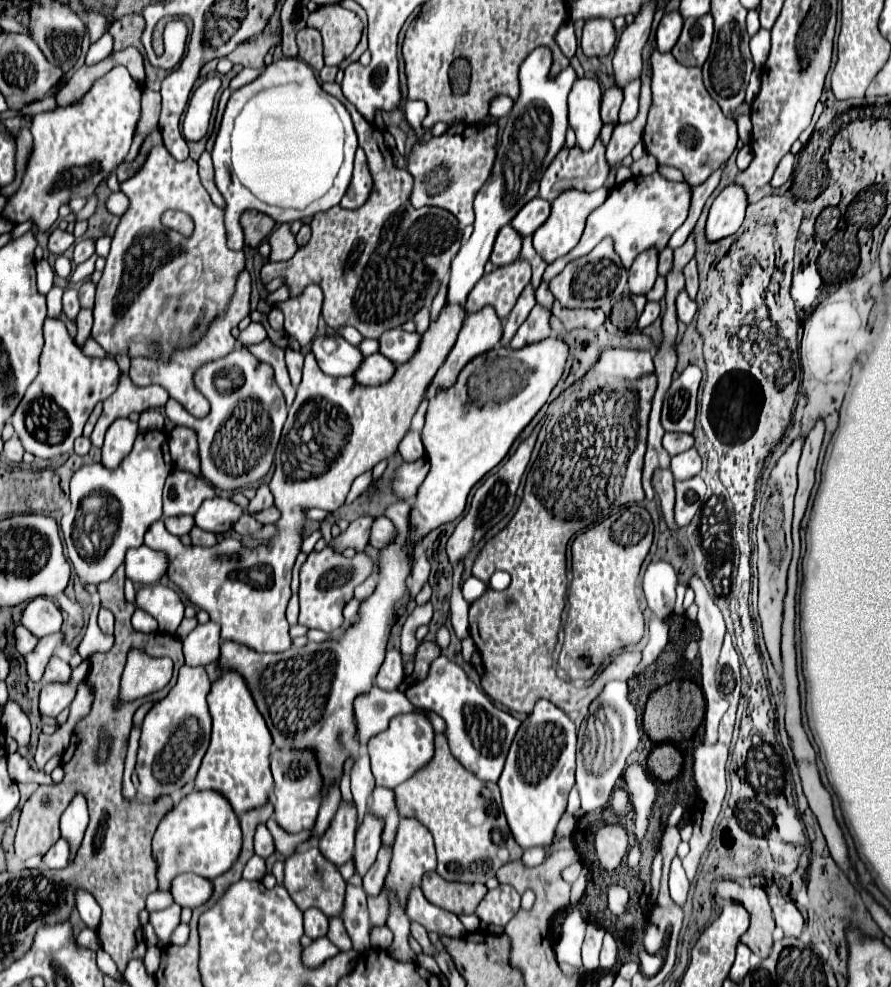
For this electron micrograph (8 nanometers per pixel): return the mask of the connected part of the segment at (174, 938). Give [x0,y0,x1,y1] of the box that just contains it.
[170,923,188,945]

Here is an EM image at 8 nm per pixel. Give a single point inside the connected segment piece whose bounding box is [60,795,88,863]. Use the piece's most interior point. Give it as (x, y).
(75, 818)

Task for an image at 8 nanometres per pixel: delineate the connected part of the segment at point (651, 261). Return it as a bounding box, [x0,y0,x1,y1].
[628,247,658,295]

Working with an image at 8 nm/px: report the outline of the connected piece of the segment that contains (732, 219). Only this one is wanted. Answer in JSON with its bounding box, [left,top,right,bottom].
[706,183,748,241]

